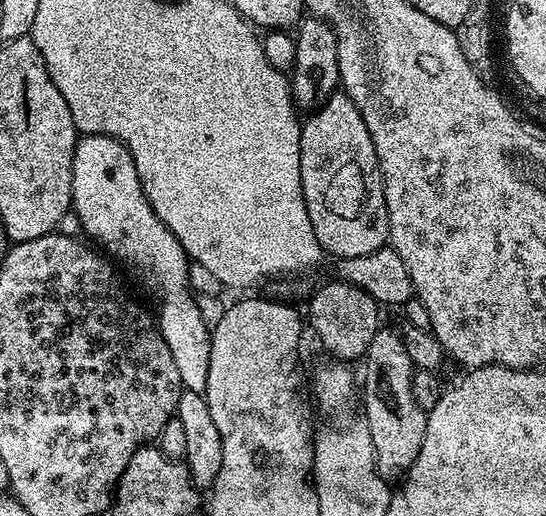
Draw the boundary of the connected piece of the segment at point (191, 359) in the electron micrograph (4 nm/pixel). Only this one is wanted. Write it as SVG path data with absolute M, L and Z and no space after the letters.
M84 135L77 140L72 163L71 212L74 217L76 213L77 223L84 228L83 236L99 246L113 262L121 261L128 268L129 275L148 292L149 299L156 304L156 309L154 308L156 328L160 330L166 347L170 347L170 356L178 367L181 386L187 392L203 394L206 391L206 379L210 376L212 335L209 322L206 323L200 318L200 309L196 306L197 298L188 287L190 258L182 243L174 239L166 223L162 223L158 215L154 215L152 204L148 202L140 186L136 164L128 151L128 146L112 137Z

